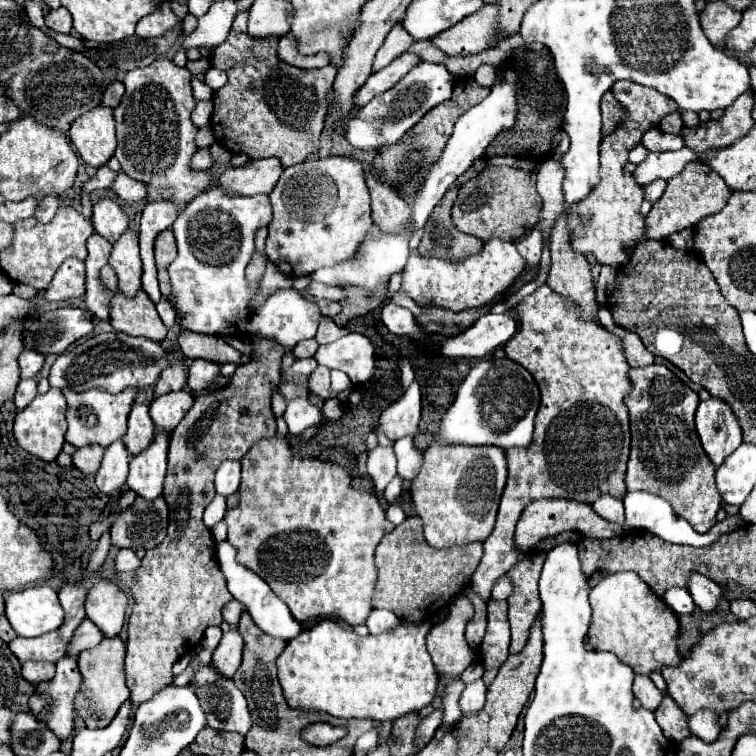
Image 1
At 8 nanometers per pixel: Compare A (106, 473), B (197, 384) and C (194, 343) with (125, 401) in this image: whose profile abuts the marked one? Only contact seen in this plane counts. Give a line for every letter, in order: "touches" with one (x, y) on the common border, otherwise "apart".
A: touches (113, 441)
B: apart
C: apart

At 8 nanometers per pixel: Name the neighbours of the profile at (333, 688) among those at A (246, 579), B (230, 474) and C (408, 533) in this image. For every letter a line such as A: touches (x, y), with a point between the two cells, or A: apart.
A: touches (296, 636)
B: apart
C: touches (417, 621)

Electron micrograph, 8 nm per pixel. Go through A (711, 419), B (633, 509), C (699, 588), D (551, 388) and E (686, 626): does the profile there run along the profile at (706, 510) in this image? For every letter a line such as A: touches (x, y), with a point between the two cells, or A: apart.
A: touches (699, 438)
B: touches (673, 509)
C: apart
D: touches (630, 392)
E: apart

